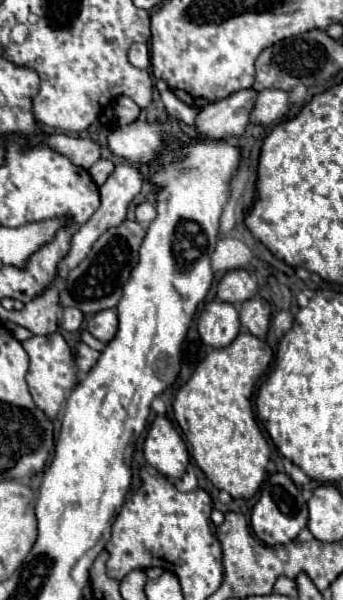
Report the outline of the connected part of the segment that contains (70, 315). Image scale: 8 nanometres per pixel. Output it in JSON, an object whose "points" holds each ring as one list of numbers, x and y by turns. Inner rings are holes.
{"points":[[66,308,64,314,62,314,62,320,60,320,60,328,68,330,68,332,74,332,74,330,80,328,82,318,84,318,84,314,78,308]]}

